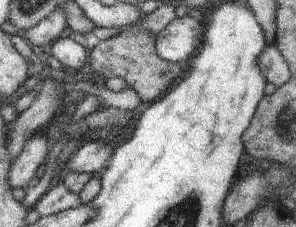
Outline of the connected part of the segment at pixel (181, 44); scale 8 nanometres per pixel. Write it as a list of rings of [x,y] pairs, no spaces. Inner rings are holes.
[[[195,16],[175,18],[156,35],[157,56],[168,62],[189,62],[199,52],[203,30]]]

